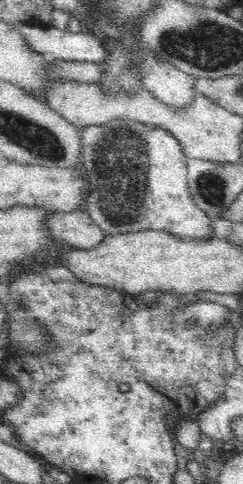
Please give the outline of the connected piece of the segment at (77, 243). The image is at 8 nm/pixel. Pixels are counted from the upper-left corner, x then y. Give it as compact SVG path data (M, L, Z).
M76 209L70 213L53 212L46 219L53 245L62 248L62 244L75 249L94 249L104 241L105 233L89 216L88 212Z

